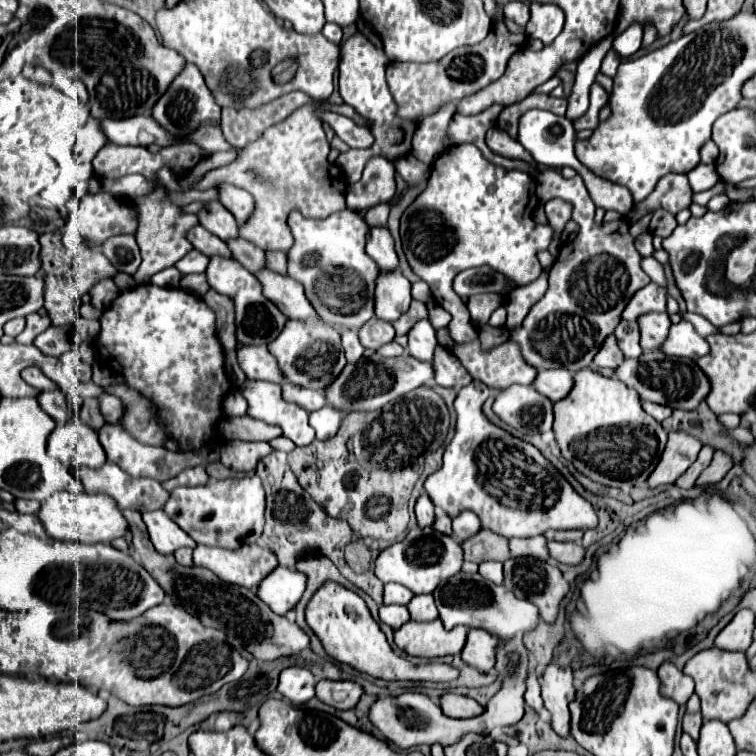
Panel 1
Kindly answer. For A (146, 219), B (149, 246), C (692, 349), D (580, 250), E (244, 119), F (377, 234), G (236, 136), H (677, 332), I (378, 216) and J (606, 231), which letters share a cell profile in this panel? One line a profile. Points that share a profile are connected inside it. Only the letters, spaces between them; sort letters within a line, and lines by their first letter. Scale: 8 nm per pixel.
A B
C H
D J
E G
F
I

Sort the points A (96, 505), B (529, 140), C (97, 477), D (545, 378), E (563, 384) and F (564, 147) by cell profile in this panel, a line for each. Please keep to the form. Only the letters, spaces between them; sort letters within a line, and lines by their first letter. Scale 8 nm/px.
A
B F
C
D E

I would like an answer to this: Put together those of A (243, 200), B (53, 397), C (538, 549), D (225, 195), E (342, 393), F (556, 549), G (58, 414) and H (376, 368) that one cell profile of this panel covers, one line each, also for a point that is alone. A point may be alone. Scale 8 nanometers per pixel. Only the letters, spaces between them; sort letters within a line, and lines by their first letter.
A D
B G
C
E H
F

